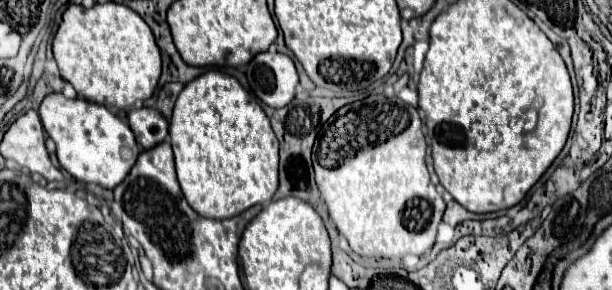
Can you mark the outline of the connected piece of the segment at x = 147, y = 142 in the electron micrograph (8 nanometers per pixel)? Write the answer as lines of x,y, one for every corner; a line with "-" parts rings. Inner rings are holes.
149,107
131,109
127,111
127,121
143,149
151,149
167,137
167,121
155,109

